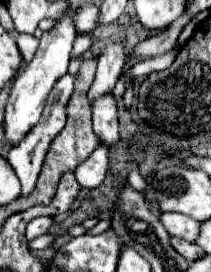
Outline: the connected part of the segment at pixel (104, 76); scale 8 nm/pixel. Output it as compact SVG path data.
M116 41L116 43L110 43L104 47L104 51L98 57L96 79L94 79L90 93L88 93L90 101L94 97L102 97L114 89L114 83L118 81L124 63L126 63L126 51L124 51L122 41Z

